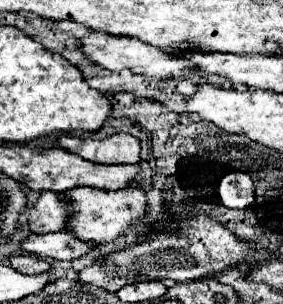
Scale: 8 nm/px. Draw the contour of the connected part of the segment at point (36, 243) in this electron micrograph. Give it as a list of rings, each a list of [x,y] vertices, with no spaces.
[[[56,231],[56,233],[48,233],[48,235],[30,233],[20,243],[20,249],[24,253],[32,253],[38,257],[50,257],[50,259],[58,259],[58,261],[78,259],[84,253],[88,253],[92,247],[94,247],[94,243],[84,243],[68,231]]]

